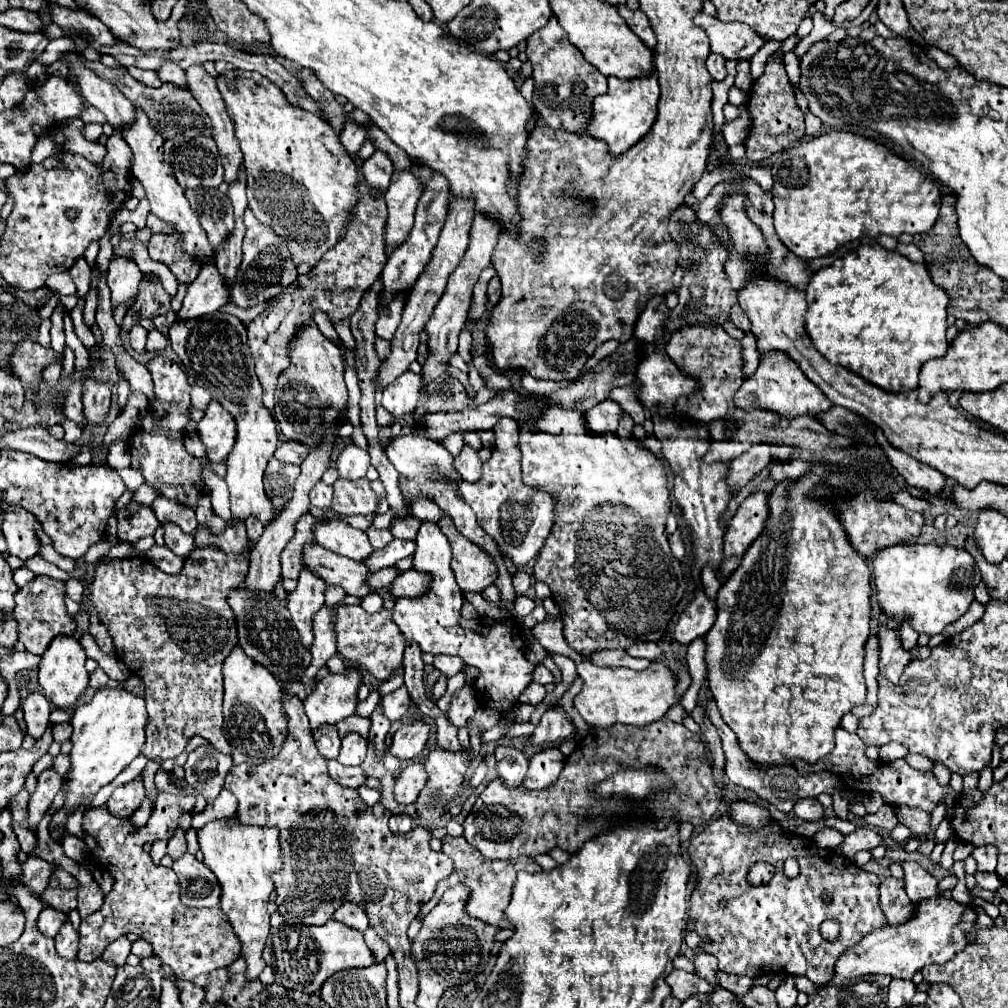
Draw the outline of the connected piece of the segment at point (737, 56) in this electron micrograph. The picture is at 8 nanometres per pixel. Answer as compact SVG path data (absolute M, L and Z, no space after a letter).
M700 12L694 20L706 30L710 38L710 50L722 54L728 60L750 60L766 42L760 34L756 34L756 30L740 22L720 22L718 18L706 16L704 12Z

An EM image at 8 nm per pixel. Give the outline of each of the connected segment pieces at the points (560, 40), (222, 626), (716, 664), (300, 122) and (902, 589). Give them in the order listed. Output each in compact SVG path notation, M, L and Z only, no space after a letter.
M548 24L528 38L528 60L534 68L534 108L540 120L550 128L560 128L572 134L586 134L586 126L592 118L592 100L606 94L606 76L594 66L584 62L580 50L570 44L564 28Z
M214 546L194 550L186 558L182 572L172 576L156 570L152 562L140 556L112 560L96 568L90 600L100 622L108 628L114 640L116 656L128 666L128 670L136 672L146 686L144 698L150 714L146 744L142 750L146 758L176 758L184 752L192 736L202 736L224 754L230 754L230 746L222 734L222 664L238 644L238 638L226 598L230 588L242 584L246 572L248 562L244 562L244 558L228 558L228 554L220 554Z
M812 462L812 468L796 478L796 480L784 480L776 484L776 488L770 492L768 506L770 506L770 516L766 520L766 526L762 534L750 544L746 550L740 566L732 572L732 576L722 584L718 590L716 598L716 622L712 630L706 634L706 666L708 666L708 682L710 690L714 694L716 706L722 712L724 722L734 730L738 736L740 748L750 756L750 760L760 762L760 764L792 764L792 760L802 758L806 762L816 762L824 758L832 748L834 748L834 728L840 724L842 716L850 712L854 706L862 704L866 698L866 684L862 676L862 664L864 664L864 644L870 636L870 596L872 596L872 586L870 578L872 572L868 568L868 562L864 556L860 556L848 542L848 536L844 534L844 528L840 526L840 518L836 518L836 510L828 508L826 504L818 500L810 500L806 496L812 494L812 490L818 484L826 484L830 488L854 488L850 492L864 492L864 488L872 490L872 476L870 470L862 464L850 464L850 466L836 466L836 464L826 464L826 462Z
M240 70L240 74L222 74L216 78L216 82L226 102L226 110L234 120L236 138L240 140L244 154L250 210L262 224L270 226L272 232L288 244L290 258L296 266L310 264L314 268L316 262L320 262L320 256L324 256L332 244L340 242L340 238L344 238L352 208L358 204L360 174L354 160L322 116L292 106L282 90L262 74Z
M910 544L890 546L874 556L874 586L876 598L886 616L892 616L898 626L904 616L910 616L916 632L928 636L940 634L948 624L966 614L974 600L974 588L980 582L980 570L974 558L954 546Z

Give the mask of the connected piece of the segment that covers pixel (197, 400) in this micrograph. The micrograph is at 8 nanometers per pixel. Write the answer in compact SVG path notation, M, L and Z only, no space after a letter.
M194 386L192 388L192 406L200 408L200 410L206 410L206 406L212 402L212 396L208 394L208 390L200 388L200 386Z

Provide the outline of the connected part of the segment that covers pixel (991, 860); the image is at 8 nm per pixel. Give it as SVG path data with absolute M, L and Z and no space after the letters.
M994 846L974 848L972 856L978 860L978 870L980 872L994 872L996 870L996 848Z

